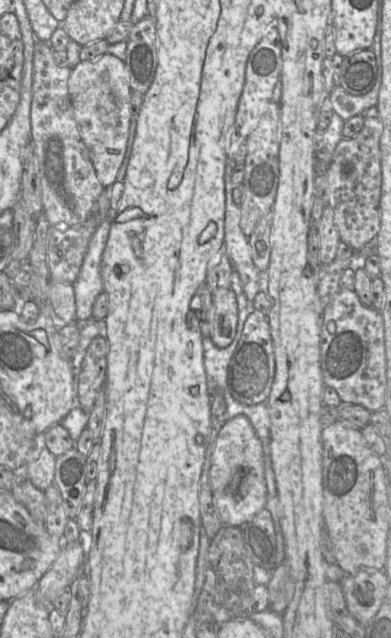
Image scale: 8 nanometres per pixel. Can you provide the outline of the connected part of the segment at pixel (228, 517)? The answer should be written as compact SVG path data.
M238 415L221 428L211 456L209 480L213 501L224 526L240 527L266 509L263 447L246 416Z

